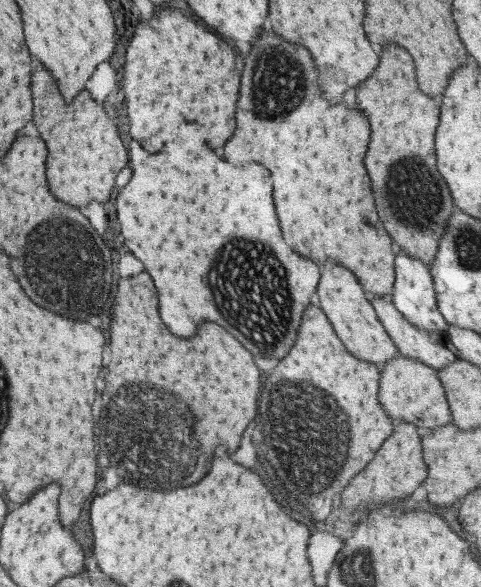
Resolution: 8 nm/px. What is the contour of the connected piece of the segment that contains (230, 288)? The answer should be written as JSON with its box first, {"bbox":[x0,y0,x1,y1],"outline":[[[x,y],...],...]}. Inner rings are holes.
{"bbox":[115,137,319,359],"outline":[[[195,137],[189,153],[183,153],[183,159],[179,151],[177,161],[165,157],[165,153],[151,155],[147,163],[133,173],[129,185],[121,189],[115,207],[125,245],[155,281],[159,313],[173,335],[193,337],[203,321],[213,321],[225,327],[249,353],[257,357],[283,359],[287,355],[297,339],[301,315],[309,307],[311,295],[317,289],[319,267],[291,251],[283,241],[273,207],[271,175],[265,167],[257,163],[235,167],[219,159],[201,137]],[[171,165],[177,167],[175,173],[169,169]],[[265,271],[273,271],[269,281],[265,279]]]}

